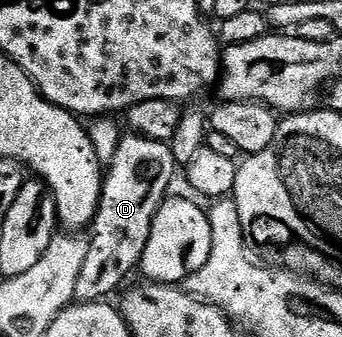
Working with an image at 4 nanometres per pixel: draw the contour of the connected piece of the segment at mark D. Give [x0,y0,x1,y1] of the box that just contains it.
[76,133,178,303]

